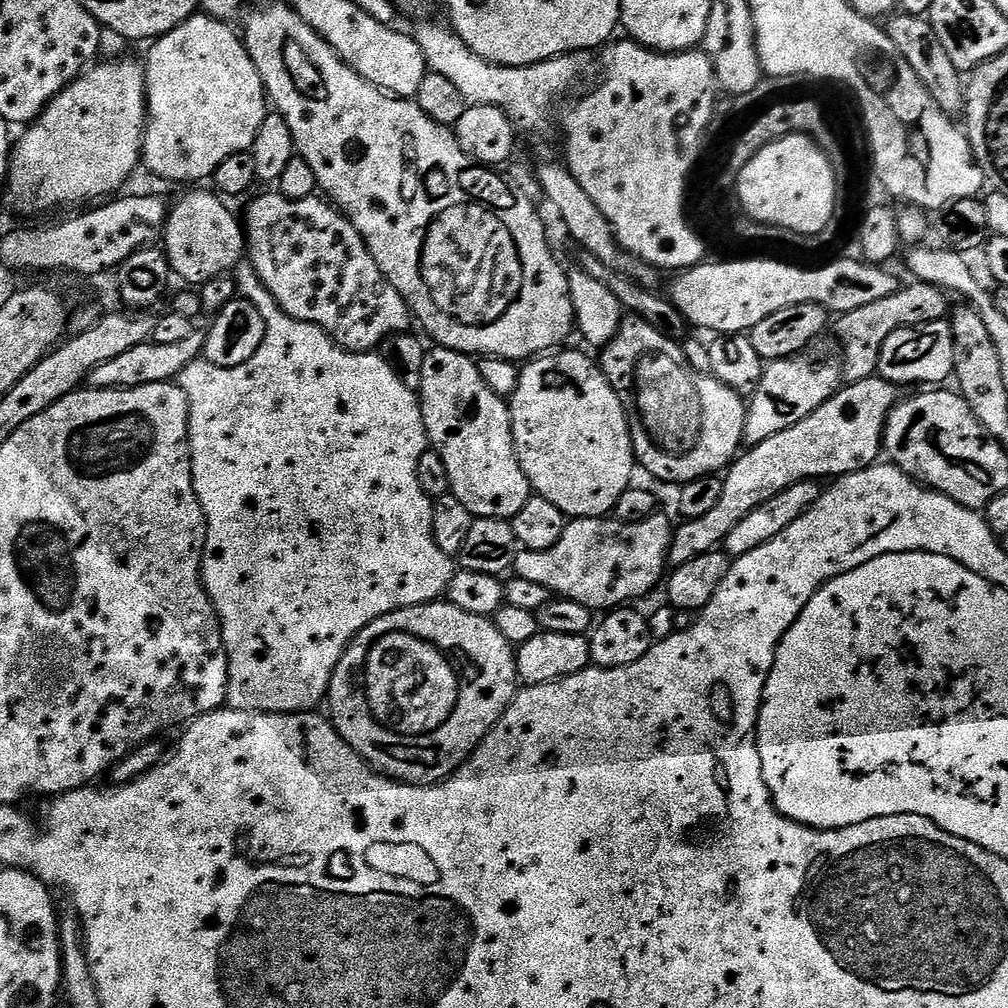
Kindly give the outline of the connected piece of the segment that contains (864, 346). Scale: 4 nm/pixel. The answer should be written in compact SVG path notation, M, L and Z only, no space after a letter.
M913 279L912 284L897 287L894 294L882 298L882 302L870 302L870 306L858 306L858 310L850 310L835 321L834 332L840 339L840 348L844 351L842 359L842 376L848 384L857 384L877 375L880 366L882 346L890 334L899 328L917 328L930 322L938 322L949 315L950 308L944 305L946 293L943 288Z

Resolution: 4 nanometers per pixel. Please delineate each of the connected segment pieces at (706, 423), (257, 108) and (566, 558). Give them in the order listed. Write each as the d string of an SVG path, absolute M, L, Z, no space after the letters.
M628 314L599 353L598 363L628 416L637 465L668 484L683 486L703 476L723 473L736 459L744 444L746 400L715 376L692 369L683 347L675 342L671 335L660 332L642 317Z
M197 14L191 16L186 22L182 22L174 30L170 30L165 36L159 37L151 45L148 52L148 60L144 64L144 81L148 87L148 119L144 126L144 150L142 153L142 164L149 168L160 180L169 180L172 184L188 184L184 186L196 186L199 180L215 177L218 166L230 158L230 154L247 152L252 147L254 138L258 138L258 130L262 126L265 116L270 112L270 101L264 90L264 83L250 58L248 49L244 47L244 41L232 29L231 23L217 20L216 17L207 14Z
M653 514L648 516L642 522L637 524L622 524L615 518L576 518L573 519L566 526L566 530L562 534L562 538L558 538L558 546L554 546L550 550L534 550L533 552L526 552L523 550L517 551L516 563L514 565L515 575L527 578L530 582L538 582L538 586L546 586L549 593L555 594L557 597L565 600L573 600L582 606L591 608L593 610L615 610L621 606L627 605L629 602L636 602L632 600L640 600L647 592L652 592L656 588L656 583L663 581L666 576L666 565L668 564L668 547L672 544L672 534L674 531L674 524L671 524L666 517L661 514Z

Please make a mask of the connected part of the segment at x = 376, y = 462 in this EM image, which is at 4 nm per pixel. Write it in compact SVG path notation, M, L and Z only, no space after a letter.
M247 262L237 264L234 275L239 295L243 299L249 300L258 310L258 314L262 314L262 322L266 322L266 334L262 338L262 346L258 346L254 358L242 362L242 366L223 368L222 366L214 366L207 358L201 358L190 362L190 366L186 366L186 370L182 370L178 377L180 389L188 395L188 444L192 447L192 481L194 482L194 490L198 494L198 502L204 511L204 521L208 524L206 539L204 540L204 557L200 563L200 579L210 602L214 606L216 617L220 620L220 633L224 639L224 649L228 655L227 707L246 710L247 712L311 712L319 709L319 704L321 707L325 703L328 687L332 684L334 670L338 666L342 654L352 643L352 639L366 626L370 626L370 622L374 622L386 614L396 612L400 608L413 608L419 604L439 601L448 591L448 584L452 580L454 571L454 560L442 550L438 550L438 546L434 542L434 534L432 533L432 506L434 501L431 496L424 493L422 486L418 486L418 458L422 458L422 454L429 451L430 448L428 431L424 425L422 410L420 409L419 395L413 389L408 388L406 382L402 382L402 378L398 378L395 370L384 361L383 356L375 351L348 352L339 344L335 344L318 326L314 326L310 322L302 322L298 318L290 318L290 314L283 312L278 306L278 302L274 302L270 290L266 290L262 278L258 278L252 264Z

